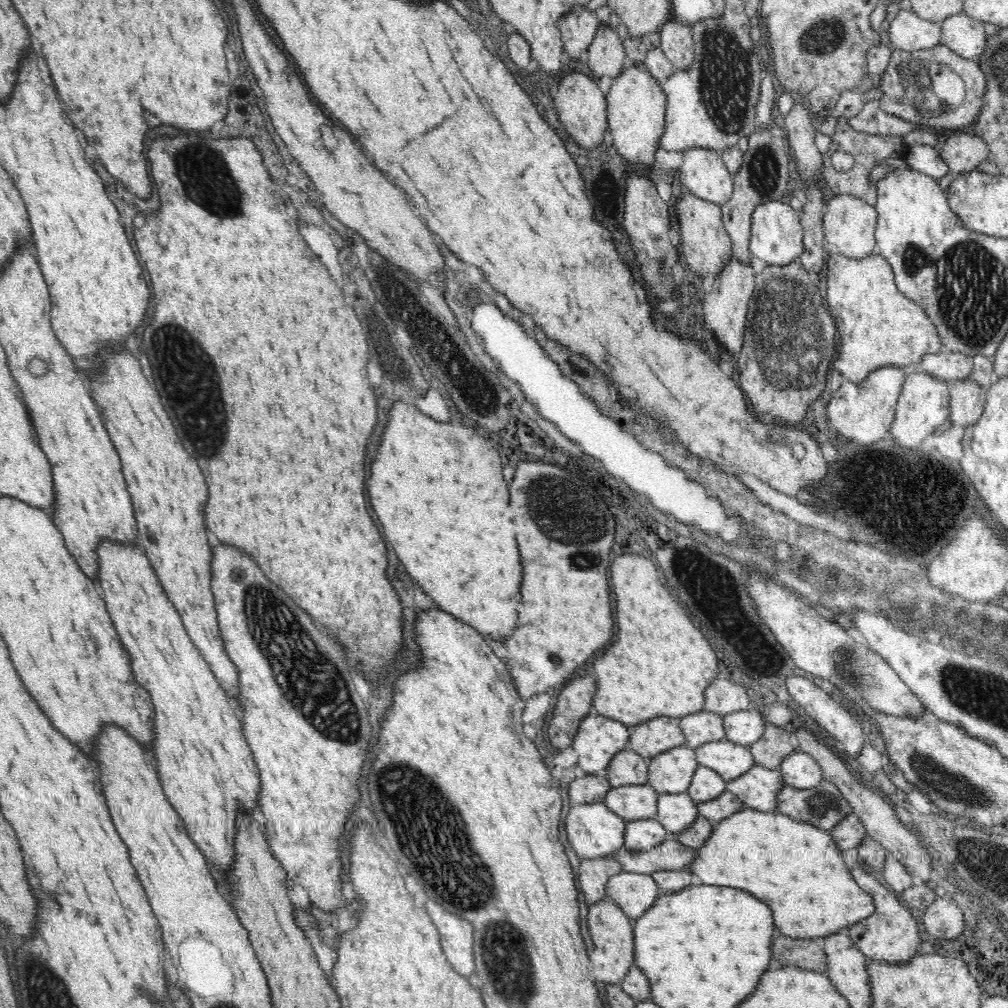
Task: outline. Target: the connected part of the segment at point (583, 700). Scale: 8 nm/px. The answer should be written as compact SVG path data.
M581 676L568 682L557 695L556 706L548 720L548 738L556 751L573 743L579 722L593 712L596 680Z

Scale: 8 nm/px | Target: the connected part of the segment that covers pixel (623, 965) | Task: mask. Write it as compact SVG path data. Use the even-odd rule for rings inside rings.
M608 898L588 907L588 932L592 938L591 981L620 984L634 964L634 928L626 914Z

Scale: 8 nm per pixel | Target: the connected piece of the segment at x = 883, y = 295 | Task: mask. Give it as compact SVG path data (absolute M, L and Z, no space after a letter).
M838 253L827 264L825 302L839 336L833 364L844 380L860 384L870 372L884 366L919 370L924 354L936 354L943 348L934 323L921 306L898 290L892 267L883 256L870 254L856 260Z

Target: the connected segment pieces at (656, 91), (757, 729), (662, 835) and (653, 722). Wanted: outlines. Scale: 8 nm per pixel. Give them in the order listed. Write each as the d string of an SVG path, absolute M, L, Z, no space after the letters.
M629 64L616 79L610 81L606 94L607 121L614 148L628 164L652 166L656 148L665 130L666 95L656 79L642 64Z
M752 708L723 716L725 738L734 744L749 747L764 732L765 722L760 712Z
M656 818L627 821L623 846L630 851L654 848L669 837Z
M659 716L635 724L631 728L628 747L648 760L661 752L684 744L685 734L680 728L680 719Z

